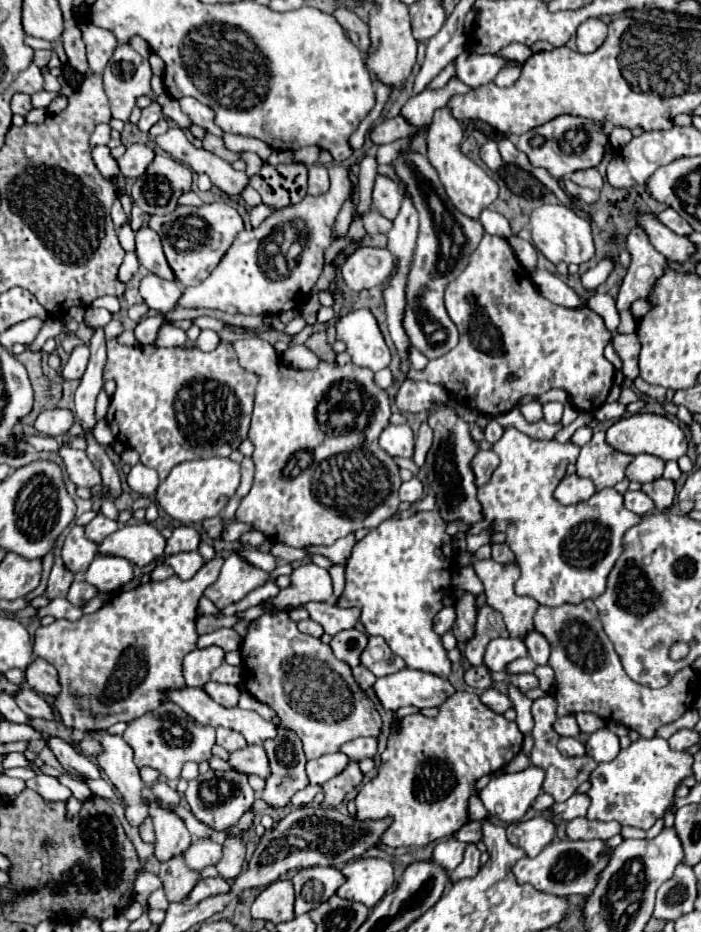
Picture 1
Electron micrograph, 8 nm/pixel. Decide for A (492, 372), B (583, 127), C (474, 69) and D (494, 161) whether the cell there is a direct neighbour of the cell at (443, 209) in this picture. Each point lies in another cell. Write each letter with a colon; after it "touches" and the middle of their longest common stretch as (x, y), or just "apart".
A: touches (445, 306)
B: apart
C: apart
D: apart

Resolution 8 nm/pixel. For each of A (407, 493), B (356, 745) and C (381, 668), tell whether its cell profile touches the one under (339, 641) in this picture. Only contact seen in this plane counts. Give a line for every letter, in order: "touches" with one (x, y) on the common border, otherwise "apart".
A: apart
B: apart
C: touches (362, 651)

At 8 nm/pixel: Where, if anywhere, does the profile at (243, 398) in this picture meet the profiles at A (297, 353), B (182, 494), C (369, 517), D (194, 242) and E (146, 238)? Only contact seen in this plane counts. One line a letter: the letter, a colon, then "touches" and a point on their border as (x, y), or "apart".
A: apart
B: touches (191, 460)
C: touches (256, 385)
D: apart
E: apart

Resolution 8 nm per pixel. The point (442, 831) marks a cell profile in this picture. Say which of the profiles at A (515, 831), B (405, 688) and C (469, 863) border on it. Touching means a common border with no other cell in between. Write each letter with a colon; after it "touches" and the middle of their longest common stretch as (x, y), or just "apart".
A: apart
B: touches (447, 698)
C: apart

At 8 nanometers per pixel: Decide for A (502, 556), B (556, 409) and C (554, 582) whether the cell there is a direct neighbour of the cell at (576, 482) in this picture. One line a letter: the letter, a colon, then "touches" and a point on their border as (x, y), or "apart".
A: apart
B: apart
C: touches (572, 503)

